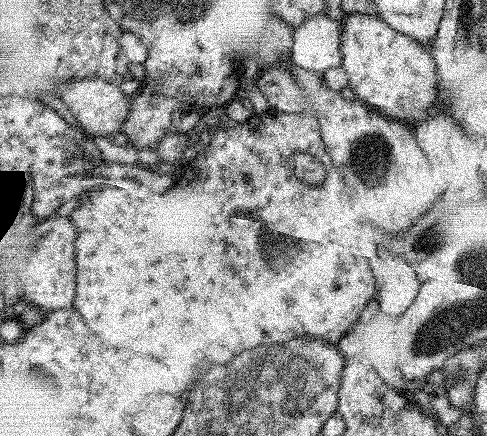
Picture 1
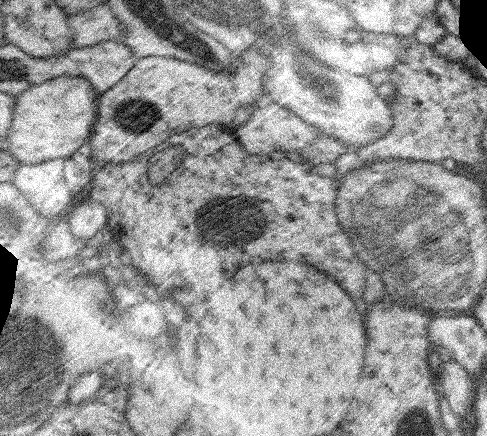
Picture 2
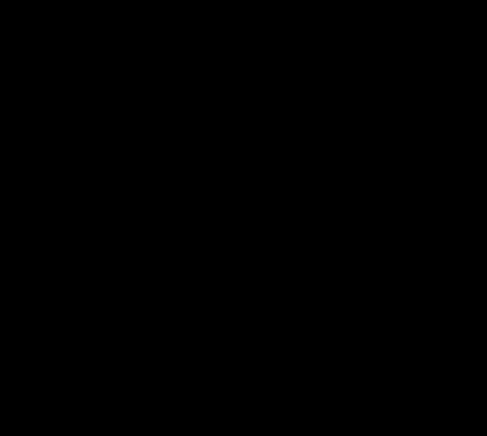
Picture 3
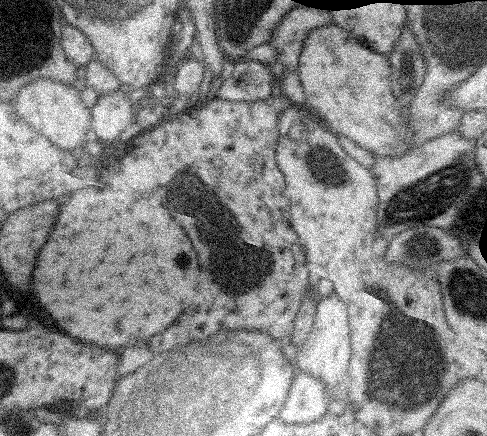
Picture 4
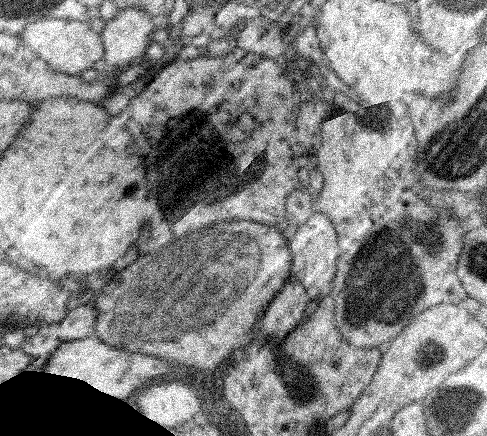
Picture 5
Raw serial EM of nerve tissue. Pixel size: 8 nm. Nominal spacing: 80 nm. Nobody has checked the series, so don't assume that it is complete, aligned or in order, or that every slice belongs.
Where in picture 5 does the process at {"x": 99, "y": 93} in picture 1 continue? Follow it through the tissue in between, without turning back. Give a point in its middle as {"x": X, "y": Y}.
{"x": 70, "y": 46}

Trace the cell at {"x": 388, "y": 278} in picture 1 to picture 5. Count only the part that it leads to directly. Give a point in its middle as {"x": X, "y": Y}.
{"x": 315, "y": 247}

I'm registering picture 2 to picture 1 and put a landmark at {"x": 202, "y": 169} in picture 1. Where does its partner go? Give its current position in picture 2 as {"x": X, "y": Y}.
{"x": 174, "y": 274}

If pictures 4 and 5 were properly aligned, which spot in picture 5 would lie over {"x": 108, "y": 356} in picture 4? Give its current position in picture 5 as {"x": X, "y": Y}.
{"x": 66, "y": 281}

